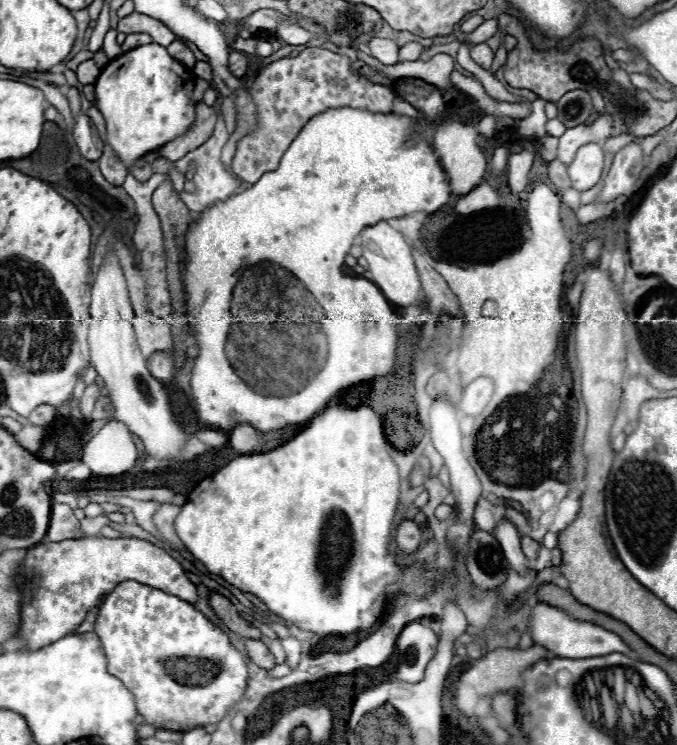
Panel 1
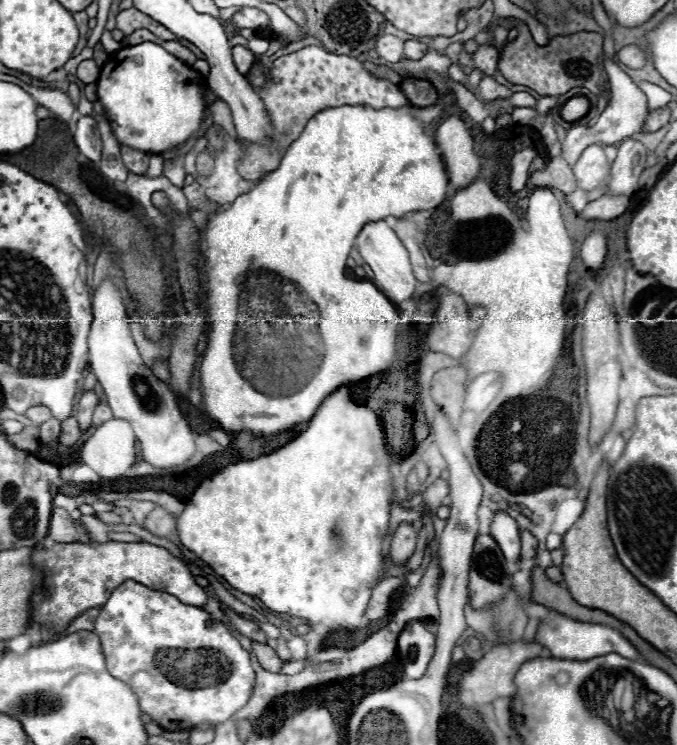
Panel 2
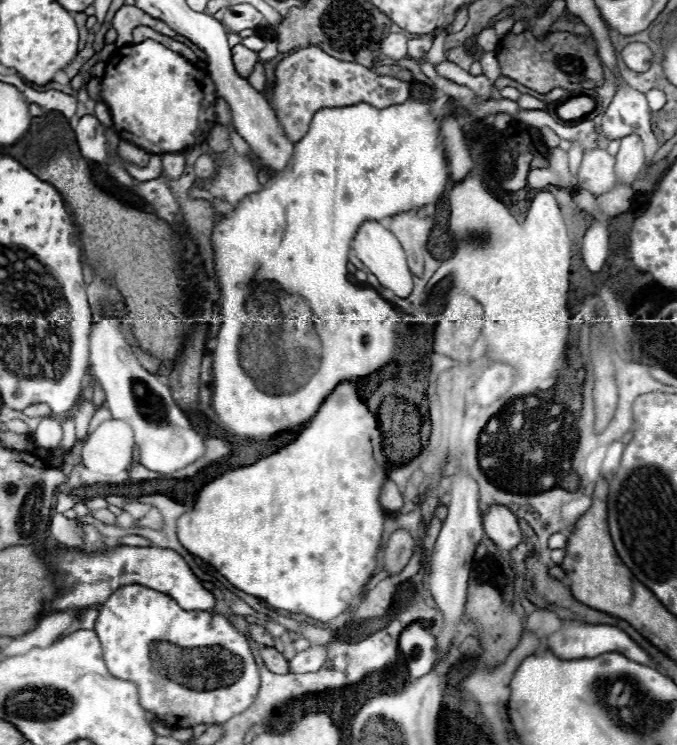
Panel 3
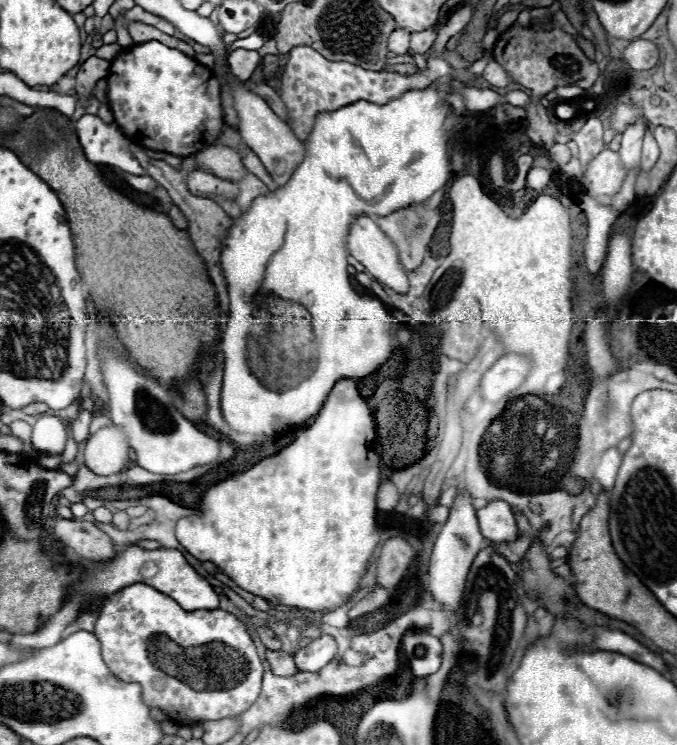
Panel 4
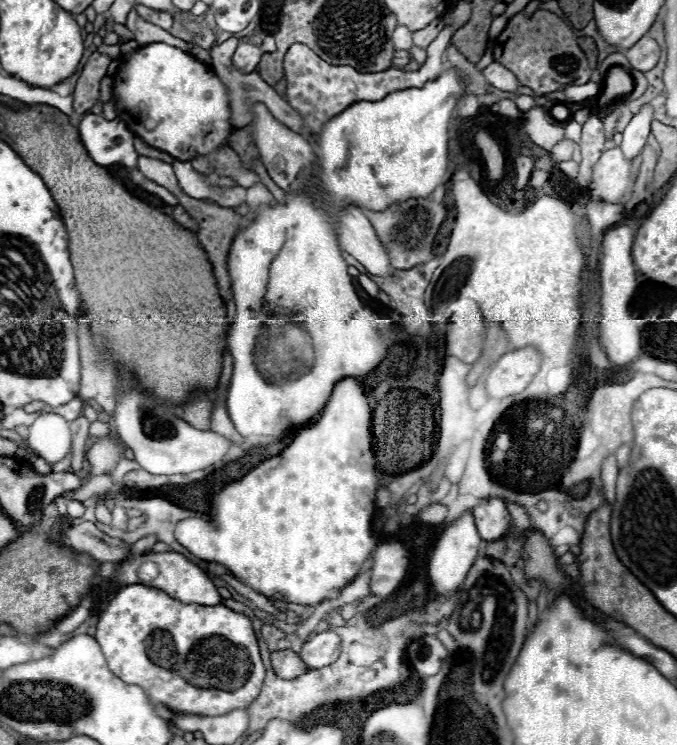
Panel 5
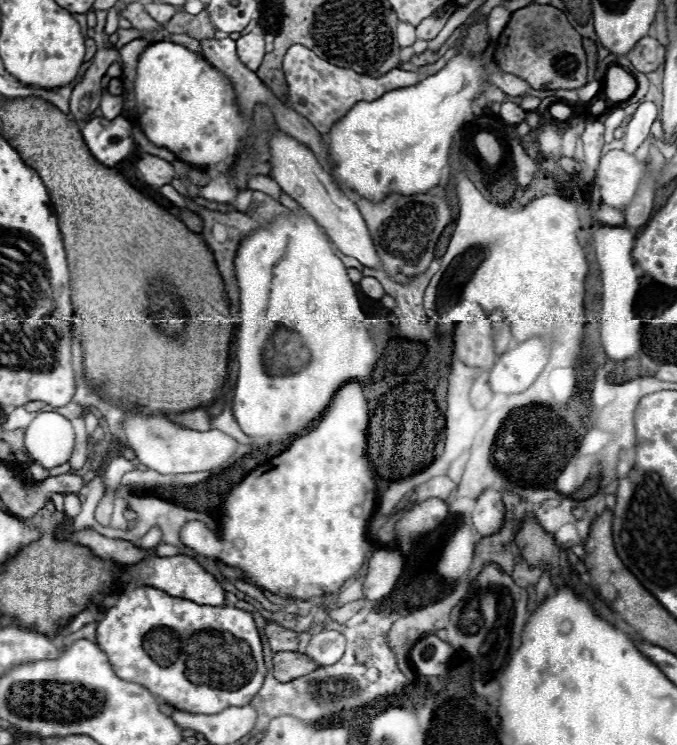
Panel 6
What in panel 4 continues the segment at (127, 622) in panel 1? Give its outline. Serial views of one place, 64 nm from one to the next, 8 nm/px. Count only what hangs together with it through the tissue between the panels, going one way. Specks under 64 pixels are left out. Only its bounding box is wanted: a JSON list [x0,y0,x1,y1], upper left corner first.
[94,584,264,726]

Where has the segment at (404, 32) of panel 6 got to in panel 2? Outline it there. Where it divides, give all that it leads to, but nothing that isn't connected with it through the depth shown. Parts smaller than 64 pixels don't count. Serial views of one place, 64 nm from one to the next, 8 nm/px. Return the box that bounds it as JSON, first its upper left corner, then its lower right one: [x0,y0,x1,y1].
[374,36,404,64]

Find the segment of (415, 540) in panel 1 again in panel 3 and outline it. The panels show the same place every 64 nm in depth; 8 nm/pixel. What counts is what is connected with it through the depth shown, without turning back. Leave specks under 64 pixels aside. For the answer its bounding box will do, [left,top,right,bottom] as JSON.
[384,528,414,574]

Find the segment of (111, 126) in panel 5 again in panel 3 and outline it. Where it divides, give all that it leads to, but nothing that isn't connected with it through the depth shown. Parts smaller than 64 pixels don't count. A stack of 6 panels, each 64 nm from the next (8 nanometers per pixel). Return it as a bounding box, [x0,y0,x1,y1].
[76,116,156,180]

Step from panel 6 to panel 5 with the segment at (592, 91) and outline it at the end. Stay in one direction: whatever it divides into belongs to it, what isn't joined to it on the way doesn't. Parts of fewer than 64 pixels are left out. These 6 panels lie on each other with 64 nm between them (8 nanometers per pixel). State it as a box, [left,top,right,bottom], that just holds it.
[563,82,600,102]

